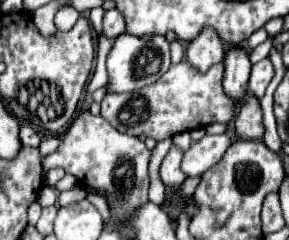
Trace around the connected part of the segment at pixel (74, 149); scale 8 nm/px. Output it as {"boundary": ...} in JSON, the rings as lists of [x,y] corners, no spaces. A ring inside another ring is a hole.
{"boundary":[[[83,111],[61,137],[59,149],[43,159],[43,169],[49,171],[51,167],[61,167],[67,173],[75,175],[81,181],[81,185],[103,189],[107,193],[109,203],[115,203],[115,213],[121,219],[127,219],[127,215],[131,215],[139,205],[149,201],[149,155],[151,151],[139,137],[121,133],[115,127],[111,127],[111,123],[107,123],[101,115],[91,115],[89,111]]]}

